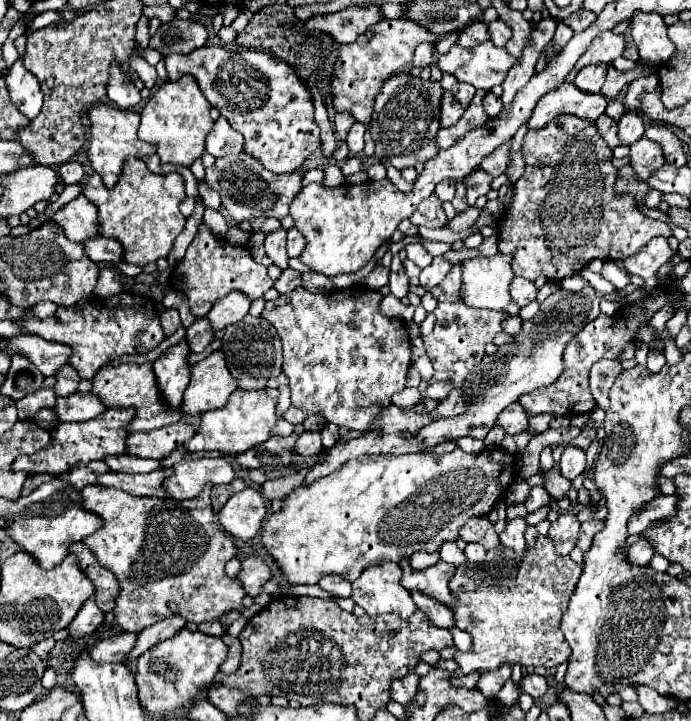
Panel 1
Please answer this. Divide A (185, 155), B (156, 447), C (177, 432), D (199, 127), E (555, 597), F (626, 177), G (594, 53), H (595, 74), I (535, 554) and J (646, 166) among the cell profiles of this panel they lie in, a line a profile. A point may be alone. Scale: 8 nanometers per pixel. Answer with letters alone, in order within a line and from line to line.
A D
B C
E I
F
G
H
J

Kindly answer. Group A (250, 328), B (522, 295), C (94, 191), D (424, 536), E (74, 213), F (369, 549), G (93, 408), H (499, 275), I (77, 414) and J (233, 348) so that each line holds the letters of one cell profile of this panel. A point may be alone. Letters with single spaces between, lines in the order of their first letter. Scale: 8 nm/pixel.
A J
B
C
D F
E
G I
H

